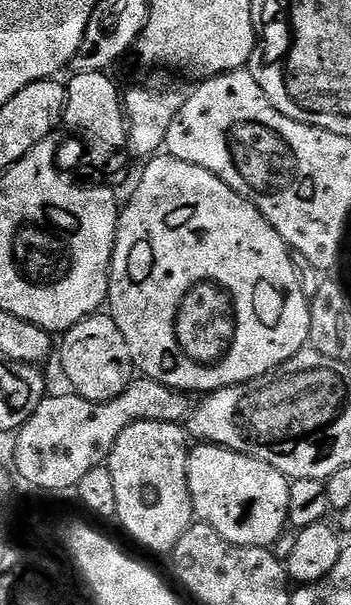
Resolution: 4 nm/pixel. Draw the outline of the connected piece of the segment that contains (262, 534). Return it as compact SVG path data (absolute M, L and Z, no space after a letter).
M195 445L188 453L188 492L192 496L194 517L208 524L226 542L237 546L273 547L274 541L288 526L288 492L291 479L285 478L272 464L261 462L247 454L229 450L223 446Z

